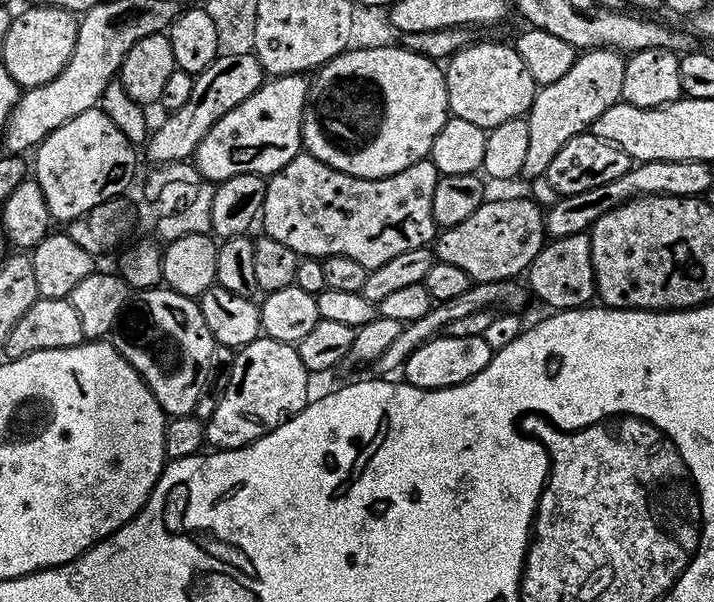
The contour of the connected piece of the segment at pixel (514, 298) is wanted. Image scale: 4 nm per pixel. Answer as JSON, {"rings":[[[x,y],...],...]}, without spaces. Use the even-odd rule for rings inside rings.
{"rings":[[[515,279],[510,280],[491,280],[485,284],[474,282],[470,286],[470,290],[466,290],[462,294],[457,294],[451,302],[442,302],[441,304],[433,303],[432,307],[426,310],[426,314],[422,314],[422,318],[414,318],[414,322],[403,325],[398,334],[398,338],[394,338],[382,356],[376,360],[374,365],[375,371],[380,374],[392,374],[392,371],[403,369],[406,358],[414,350],[418,350],[418,346],[424,344],[426,340],[431,340],[433,336],[439,335],[443,328],[449,324],[454,318],[466,318],[469,314],[474,314],[478,310],[487,308],[495,309],[495,304],[501,304],[501,309],[507,310],[509,313],[516,314],[524,308],[530,301],[529,293],[526,291],[523,283],[517,282]]]}

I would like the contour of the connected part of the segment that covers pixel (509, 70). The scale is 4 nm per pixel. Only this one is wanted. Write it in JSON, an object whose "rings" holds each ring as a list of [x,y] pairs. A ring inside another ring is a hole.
{"rings":[[[484,40],[481,44],[467,44],[447,61],[444,77],[449,113],[485,130],[502,126],[510,118],[523,117],[532,109],[538,91],[534,78],[530,78],[530,70],[526,70],[526,62],[518,58],[511,43],[491,44]]]}

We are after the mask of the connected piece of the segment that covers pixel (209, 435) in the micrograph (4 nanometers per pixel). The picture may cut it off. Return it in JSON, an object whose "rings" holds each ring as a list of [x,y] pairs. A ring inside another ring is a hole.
{"rings":[[[262,334],[254,342],[250,342],[236,352],[230,370],[230,382],[226,382],[226,390],[214,414],[204,426],[207,443],[216,450],[244,448],[248,444],[253,444],[255,440],[262,438],[270,430],[274,430],[282,422],[286,422],[294,414],[301,412],[310,403],[308,379],[310,379],[310,373],[303,365],[302,358],[299,357],[297,345],[278,342]]]}

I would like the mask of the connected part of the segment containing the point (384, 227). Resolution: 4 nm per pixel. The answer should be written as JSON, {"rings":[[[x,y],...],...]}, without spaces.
{"rings":[[[302,150],[294,158],[290,158],[290,162],[286,162],[286,166],[282,166],[282,170],[278,170],[273,176],[267,177],[266,198],[264,199],[264,205],[260,208],[258,220],[261,225],[264,223],[264,228],[262,228],[263,235],[290,246],[290,250],[294,250],[297,256],[301,258],[323,258],[325,256],[354,258],[354,262],[358,262],[358,266],[371,270],[378,266],[383,266],[385,262],[390,262],[390,258],[403,254],[405,250],[418,250],[431,245],[435,241],[438,235],[438,229],[434,222],[434,186],[437,179],[436,168],[432,165],[431,159],[428,158],[414,162],[414,166],[406,166],[406,170],[398,170],[398,174],[390,174],[386,178],[378,178],[377,180],[367,180],[366,178],[358,178],[357,176],[334,170],[330,166],[326,166],[326,162],[322,162],[318,158],[311,156],[308,151]]]}

